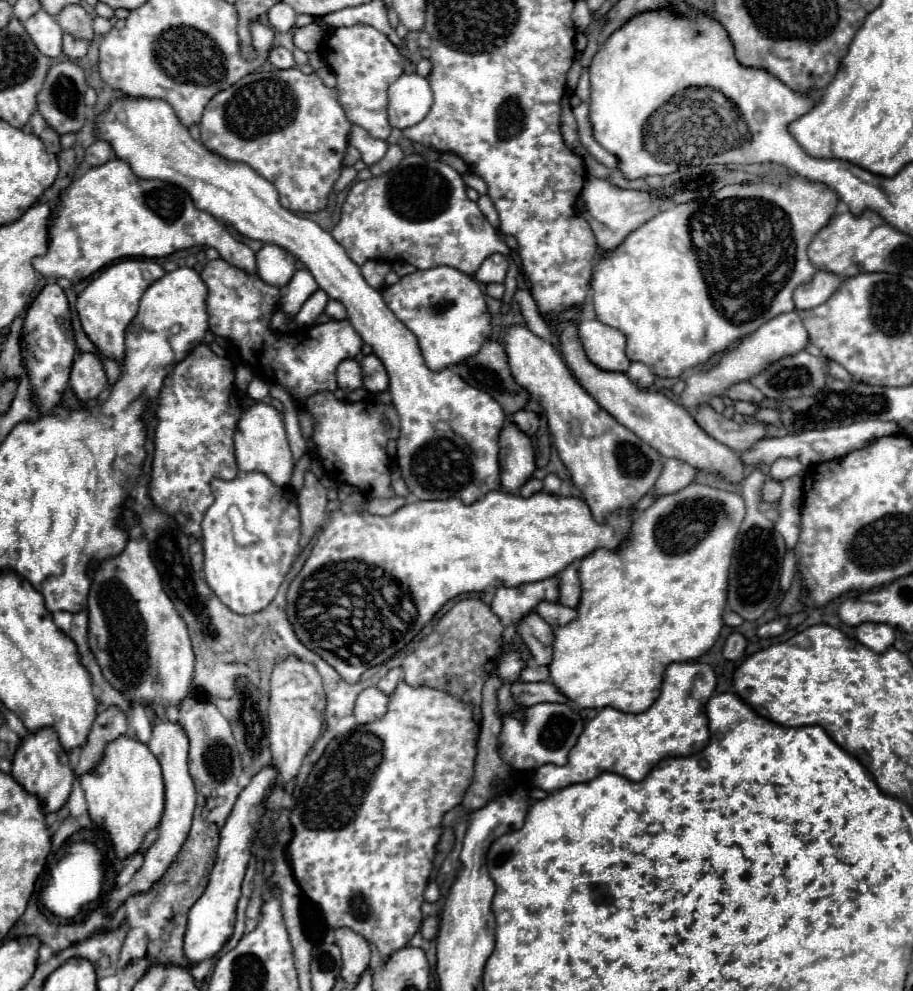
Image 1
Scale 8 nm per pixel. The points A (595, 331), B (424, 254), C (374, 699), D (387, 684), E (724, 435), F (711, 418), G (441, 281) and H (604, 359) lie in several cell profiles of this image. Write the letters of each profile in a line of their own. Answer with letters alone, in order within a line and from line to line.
A H
B
C
D
E F
G

